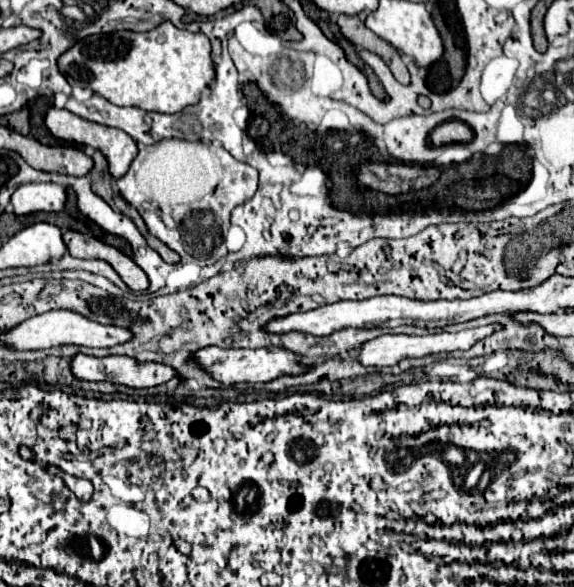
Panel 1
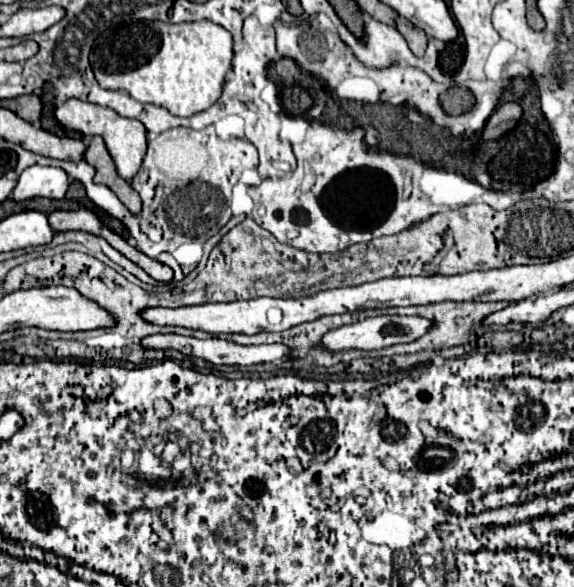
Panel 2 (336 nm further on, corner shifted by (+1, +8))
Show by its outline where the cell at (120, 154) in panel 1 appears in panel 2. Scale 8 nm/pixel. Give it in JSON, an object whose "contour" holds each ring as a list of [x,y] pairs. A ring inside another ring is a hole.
{"contour":[[[68,99],[66,103],[62,103],[56,109],[56,119],[60,121],[60,125],[64,125],[66,129],[78,131],[82,135],[100,135],[106,141],[106,147],[116,163],[118,175],[124,177],[126,181],[132,181],[132,177],[138,173],[142,159],[146,155],[146,129],[138,119],[128,119],[128,117],[120,117],[114,109],[108,107],[100,107],[100,105],[92,105],[80,99]]]}

